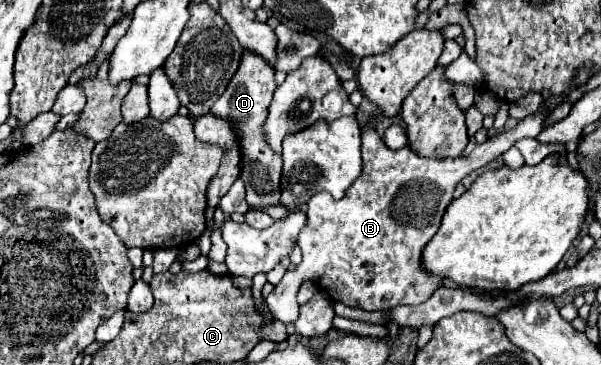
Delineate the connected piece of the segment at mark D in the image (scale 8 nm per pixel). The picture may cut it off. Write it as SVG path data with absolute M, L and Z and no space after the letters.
M244 54L238 74L232 78L224 94L212 106L212 114L228 120L234 128L240 154L242 154L242 174L240 178L246 184L246 202L250 208L264 208L264 206L280 206L280 174L282 174L282 156L276 154L270 144L264 140L264 122L268 118L268 106L272 102L276 84L274 84L274 70L256 54Z

